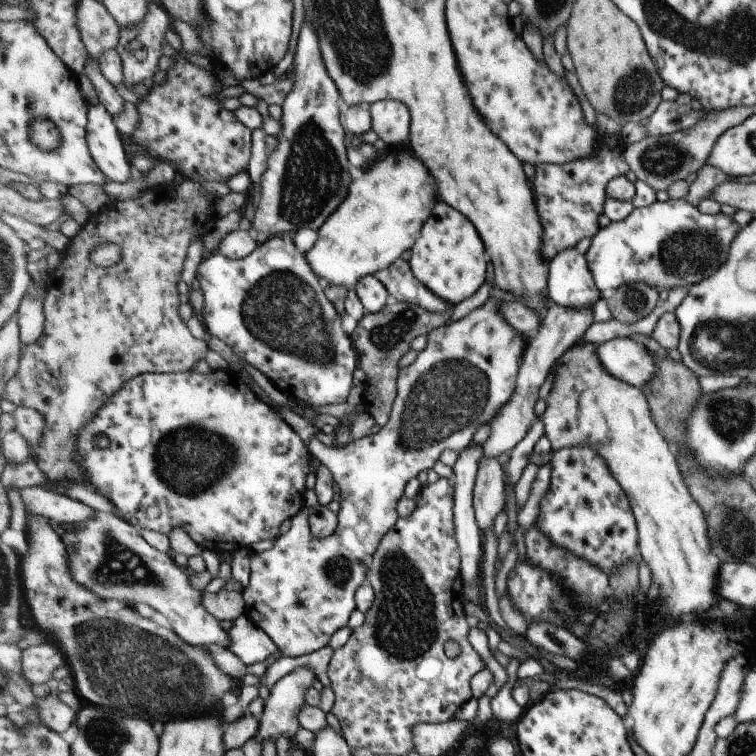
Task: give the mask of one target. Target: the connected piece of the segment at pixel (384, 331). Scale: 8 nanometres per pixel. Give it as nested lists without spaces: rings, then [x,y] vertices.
[[[392,299],[381,312],[366,313],[351,334],[355,348],[359,350],[361,369],[366,374],[364,403],[368,412],[375,416],[380,427],[386,427],[391,420],[391,413],[398,398],[398,378],[401,361],[409,351],[415,338],[428,335],[441,328],[453,316],[453,308],[447,312],[431,312],[417,304],[399,302]]]

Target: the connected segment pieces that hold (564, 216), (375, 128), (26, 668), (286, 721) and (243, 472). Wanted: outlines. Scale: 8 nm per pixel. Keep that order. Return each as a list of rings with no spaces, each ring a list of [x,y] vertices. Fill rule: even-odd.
[[[599,139],[599,146],[595,148],[595,156],[593,158],[581,158],[581,160],[573,160],[567,164],[539,164],[535,167],[534,178],[531,182],[534,186],[535,200],[539,212],[539,218],[543,222],[545,228],[545,238],[543,238],[543,258],[547,262],[551,262],[559,252],[567,250],[567,248],[576,248],[585,238],[593,238],[602,229],[599,226],[599,218],[603,216],[605,208],[605,200],[607,199],[607,184],[621,175],[627,175],[631,170],[627,159],[624,144],[605,144]]]
[[[380,100],[371,105],[372,131],[385,145],[405,144],[411,134],[411,112],[403,102]]]
[[[53,642],[22,651],[22,673],[31,684],[53,684],[53,672],[66,664],[65,654]]]
[[[296,667],[288,675],[279,679],[271,688],[270,697],[265,701],[263,714],[260,718],[261,730],[256,735],[259,744],[265,744],[265,740],[279,740],[285,737],[285,741],[293,741],[293,738],[302,728],[299,722],[299,712],[305,706],[305,694],[313,686],[317,674],[313,668]]]
[[[229,368],[214,370],[211,374],[199,374],[198,372],[193,372],[192,370],[189,372],[178,372],[175,374],[142,374],[141,376],[133,378],[133,380],[126,382],[119,391],[115,392],[115,394],[107,400],[107,404],[105,404],[105,406],[103,406],[103,408],[101,408],[101,410],[93,416],[93,420],[87,424],[87,428],[85,428],[85,430],[81,430],[81,434],[79,434],[79,454],[81,454],[81,470],[85,470],[86,472],[85,476],[87,476],[87,483],[94,489],[99,490],[103,496],[107,496],[107,500],[111,500],[111,504],[119,510],[119,516],[123,520],[126,520],[129,524],[135,525],[140,530],[147,529],[166,535],[170,535],[175,528],[184,528],[185,532],[188,532],[195,542],[201,543],[205,549],[209,549],[210,551],[215,551],[216,553],[223,555],[235,554],[239,550],[248,548],[254,542],[278,539],[280,537],[279,532],[281,532],[281,524],[283,524],[287,518],[292,519],[295,514],[299,514],[299,512],[305,508],[305,488],[307,488],[307,476],[309,476],[309,473],[312,472],[311,454],[309,454],[309,450],[307,450],[307,446],[305,446],[302,436],[299,436],[299,433],[295,432],[295,429],[290,424],[287,424],[287,421],[283,418],[283,416],[281,416],[281,414],[279,414],[279,412],[277,412],[277,410],[268,405],[262,397],[258,396],[254,389],[245,382],[245,378],[243,378],[239,372],[230,370]],[[101,430],[103,430],[103,434],[109,439],[109,445],[103,449],[95,448],[95,436],[97,436],[97,434],[101,434]]]

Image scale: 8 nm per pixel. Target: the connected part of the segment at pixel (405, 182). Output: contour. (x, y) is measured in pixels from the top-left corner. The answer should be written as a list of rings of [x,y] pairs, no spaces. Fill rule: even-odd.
[[[382,153],[379,158],[360,179],[352,180],[350,192],[346,200],[338,210],[331,215],[325,224],[318,230],[318,237],[314,245],[305,256],[313,268],[313,272],[324,283],[335,286],[347,286],[355,289],[355,284],[363,276],[375,275],[377,271],[389,268],[403,256],[405,250],[412,250],[425,226],[429,216],[433,214],[433,206],[437,202],[437,184],[429,170],[419,162],[417,158],[411,158],[409,154]]]

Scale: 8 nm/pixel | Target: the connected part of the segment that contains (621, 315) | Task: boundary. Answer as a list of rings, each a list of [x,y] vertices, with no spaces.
[[[633,282],[617,288],[615,296],[607,299],[606,304],[613,318],[623,324],[633,324],[649,316],[661,303],[659,292],[651,284]]]

